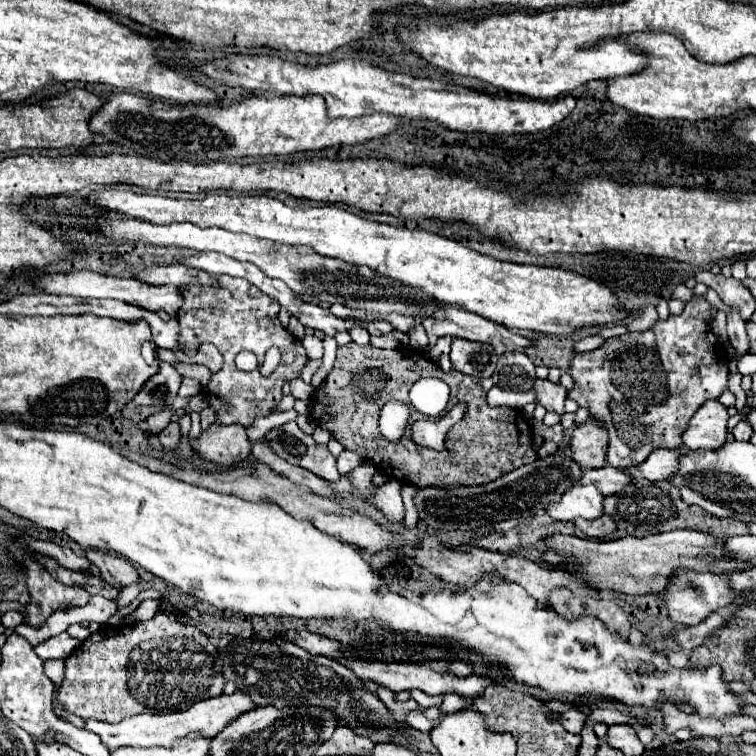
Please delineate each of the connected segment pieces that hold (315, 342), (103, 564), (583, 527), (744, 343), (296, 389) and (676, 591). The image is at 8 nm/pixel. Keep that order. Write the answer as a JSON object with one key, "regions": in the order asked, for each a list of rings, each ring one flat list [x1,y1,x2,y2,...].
{"regions":[[[306,335,306,337,302,339,302,345,304,345,304,349,306,349,308,359,320,359,320,357,322,357,322,341,320,341,318,337]],[[86,551,86,557,92,565,96,565,102,573,102,579,114,587,126,587,132,583,140,583,138,571,122,557,114,557,100,551]],[[606,515,598,517,598,519,592,519,592,521,576,519,574,523,576,523,576,527,578,527,582,533,586,533,588,537,594,537,594,539,598,539,598,537,604,537,604,535,612,533,612,531,614,531,614,527,616,527,616,525,614,525,614,521,612,521,610,517,606,517]],[[730,307,730,311,728,311,728,337,740,355,748,353,748,337,746,337,744,319,740,317,738,307]],[[294,379,290,382,291,394,300,400,309,400,313,395,313,387,311,384,306,384,302,379]],[[678,571,674,579,670,579,670,587,660,595,664,607,668,609,668,617,678,625,698,625,708,613,734,603,738,595,728,587,726,575,702,575,700,571]]]}

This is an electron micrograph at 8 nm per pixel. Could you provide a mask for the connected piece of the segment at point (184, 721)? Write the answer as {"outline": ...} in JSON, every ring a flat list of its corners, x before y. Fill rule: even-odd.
{"outline":[[234,691,232,695,218,695,218,697,202,699,202,701,194,703,192,707,188,707,184,711,176,711,176,713,168,713,168,715,146,715,146,713,142,713,142,715,126,717,120,723,86,719,84,729,96,733,102,739,102,743,108,747,108,751,114,751,118,747,142,747,142,749,174,747,174,743,178,739,186,739,186,735,192,735,192,733,214,737,232,719,236,719,238,715,242,715,250,709,254,709,254,703,250,701,250,697,242,691]]}

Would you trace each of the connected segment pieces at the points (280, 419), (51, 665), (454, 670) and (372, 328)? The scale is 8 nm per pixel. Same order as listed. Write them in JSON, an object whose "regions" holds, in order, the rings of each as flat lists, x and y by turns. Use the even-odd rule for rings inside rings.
{"regions":[[[292,408,286,412,272,413,266,417,260,417,247,428,247,436,251,441,261,440,269,430,280,427,288,421,295,420,297,416,298,413]],[[52,659,52,661,44,661,44,665,46,665,46,675,54,681,56,693,58,693,58,685,64,677,64,661,62,659]],[[456,660,445,667,445,672,450,672,458,677,466,677,472,672,472,665,471,661]],[[372,321,372,323,362,325,362,327,366,327,372,335,382,335,382,333,390,333,390,331,394,331,394,327,392,327,390,323,386,323,386,321]]]}

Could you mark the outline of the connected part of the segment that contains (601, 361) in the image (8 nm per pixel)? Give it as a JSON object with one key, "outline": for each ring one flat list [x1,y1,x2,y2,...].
{"outline":[[694,295,680,315,670,315,664,321,658,319,656,325,644,333,626,333,606,339,602,347,582,353,584,363,578,363,578,355,574,355,570,361,574,387,568,391,568,397,580,407,586,407,590,415,608,431,608,463,612,467,624,469,630,465,640,465,654,449,660,447,682,449,682,433,696,409,708,399,718,399,728,389,728,359,724,345,710,329,710,315,710,303,704,297]]}

